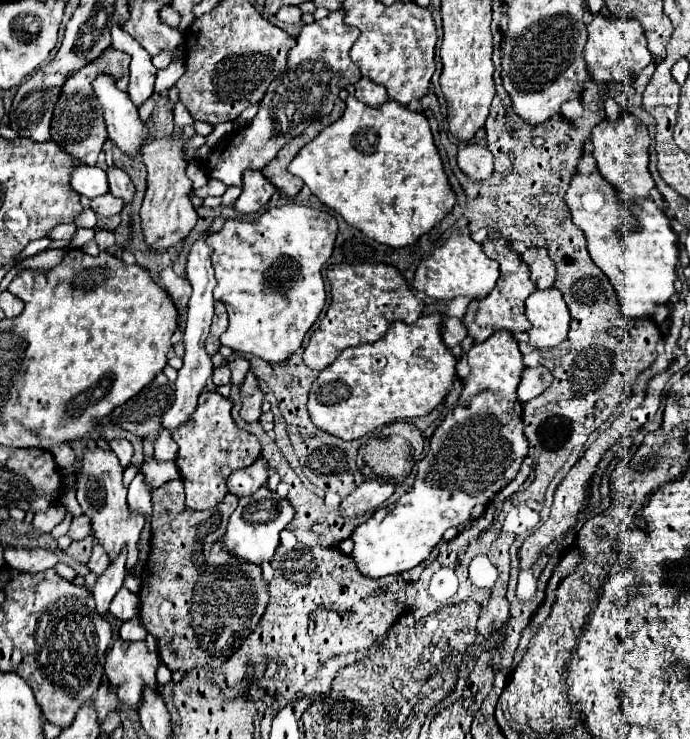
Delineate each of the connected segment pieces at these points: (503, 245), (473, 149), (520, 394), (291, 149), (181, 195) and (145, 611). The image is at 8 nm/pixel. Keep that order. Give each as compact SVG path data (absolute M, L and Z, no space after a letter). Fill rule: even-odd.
M487 239L483 243L483 251L487 257L495 259L499 263L499 269L501 269L501 277L495 285L495 289L485 295L485 297L479 297L479 299L473 299L467 307L467 313L463 317L463 323L469 331L469 335L481 343L485 339L489 339L495 331L513 331L513 335L519 335L519 333L525 333L529 331L529 321L525 317L525 299L537 289L535 283L529 279L529 269L527 265L523 263L523 259L511 249L511 243L507 239L499 239L499 241L493 241L493 239Z
M465 143L465 145L459 147L457 165L471 179L483 181L483 179L489 179L491 177L491 171L493 171L493 155L483 145Z
M537 365L537 367L527 367L523 371L523 377L521 377L521 383L519 383L519 389L517 389L517 399L521 403L541 395L549 385L551 385L551 373L543 367L543 365Z
M317 119L317 121L311 123L299 137L295 137L289 145L285 145L285 147L277 153L277 157L273 159L273 163L269 163L269 167L265 167L265 171L263 171L265 179L269 179L269 183L273 183L281 193L285 193L285 195L289 195L289 197L295 197L295 195L301 191L303 183L301 183L301 179L297 179L295 175L291 175L291 173L287 171L287 167L289 167L289 163L293 161L293 157L299 153L299 149L305 147L309 141L313 141L325 127L327 127L325 119Z
M171 137L161 139L161 141L151 141L141 149L141 157L147 169L147 193L141 205L141 229L145 235L145 243L153 251L167 251L175 243L181 243L191 229L195 227L199 215L191 205L191 181L185 175L187 161L183 159L181 143L171 141ZM145 147L149 147L145 149ZM150 157L150 165L147 159Z
M173 479L153 491L151 502L153 537L141 575L139 619L157 639L157 653L171 671L221 667L257 627L269 599L261 569L221 551L221 535L237 507L237 497L227 493L213 511L195 511L183 501L181 479Z

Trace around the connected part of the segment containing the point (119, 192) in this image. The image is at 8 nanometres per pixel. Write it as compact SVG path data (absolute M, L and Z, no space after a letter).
M117 167L107 169L107 177L109 177L109 189L115 197L123 199L123 205L131 205L133 195L135 195L135 187L129 179L129 175Z

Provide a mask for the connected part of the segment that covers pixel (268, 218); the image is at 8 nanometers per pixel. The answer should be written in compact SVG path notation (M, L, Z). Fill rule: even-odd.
M291 203L291 205L281 205L281 207L271 207L267 213L263 213L257 221L225 221L223 229L217 231L217 233L211 233L207 237L207 245L213 249L213 269L215 269L215 279L217 279L217 287L215 287L215 299L225 303L227 307L227 313L229 313L229 327L227 331L219 337L221 345L225 347L231 347L233 351L239 351L239 353L247 353L247 355L255 355L267 363L283 363L291 357L291 353L295 353L307 331L313 327L313 323L319 319L321 311L323 311L323 305L325 305L325 289L323 289L323 277L321 277L321 267L325 265L325 261L331 257L333 253L333 245L335 245L335 237L337 237L337 221L333 215L325 213L325 211L319 211L319 209L311 209L311 207L305 207L305 205L297 205L297 203ZM265 295L273 295L277 299L265 299Z

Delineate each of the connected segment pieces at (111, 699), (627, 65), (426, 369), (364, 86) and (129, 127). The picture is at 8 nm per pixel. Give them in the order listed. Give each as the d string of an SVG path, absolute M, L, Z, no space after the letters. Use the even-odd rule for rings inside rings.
M103 683L101 687L99 687L99 691L93 695L93 707L95 707L95 711L97 711L97 719L103 723L103 719L109 715L109 713L113 713L115 709L117 709L117 697L109 691L109 685L107 683Z
M595 15L595 19L587 25L589 37L583 49L583 57L587 63L587 71L593 81L609 83L609 81L625 81L643 71L651 63L651 53L647 49L647 39L643 27L637 19L621 19L621 17L605 17Z
M437 313L421 315L411 325L403 323L403 321L395 321L379 341L375 341L371 345L345 349L335 359L333 365L325 367L319 373L319 377L311 385L309 403L307 403L311 421L319 429L323 429L331 435L337 435L345 441L351 441L351 439L359 439L359 437L371 433L379 425L429 415L451 391L453 377L455 377L455 363L457 363L453 353L449 351L449 347L445 347L445 343L443 343L441 321L443 321L441 315L437 315Z
M363 77L359 83L349 85L349 87L345 87L345 89L347 89L349 95L353 95L353 97L357 97L359 101L367 103L369 107L377 107L377 105L381 105L381 103L387 101L387 91L385 91L385 87L373 83L371 79L365 79L365 77Z
M99 73L91 85L95 99L103 109L109 139L121 151L135 155L141 149L145 137L149 135L149 129L139 119L137 107L127 93L117 89L115 79L109 73Z

